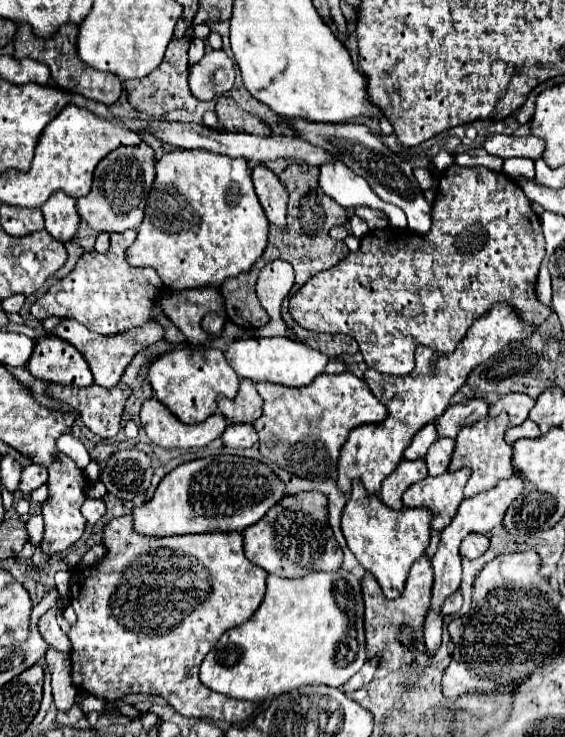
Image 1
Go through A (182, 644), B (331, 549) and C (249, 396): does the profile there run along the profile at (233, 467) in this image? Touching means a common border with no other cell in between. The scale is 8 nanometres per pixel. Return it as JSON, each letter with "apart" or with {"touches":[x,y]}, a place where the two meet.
{"A":{"touches":[178,534]},"B":{"touches":[263,516]},"C":"apart"}

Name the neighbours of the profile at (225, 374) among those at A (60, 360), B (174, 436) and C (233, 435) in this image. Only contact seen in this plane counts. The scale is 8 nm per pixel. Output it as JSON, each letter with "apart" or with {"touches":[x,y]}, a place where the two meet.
{"A":"apart","B":{"touches":[177,417]},"C":"apart"}

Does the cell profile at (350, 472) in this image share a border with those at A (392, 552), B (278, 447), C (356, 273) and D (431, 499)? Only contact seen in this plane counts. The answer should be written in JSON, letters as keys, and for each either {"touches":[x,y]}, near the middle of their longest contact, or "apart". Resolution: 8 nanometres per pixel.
{"A":{"touches":[363,486]},"B":{"touches":[364,424]},"C":{"touches":[457,343]},"D":"apart"}

